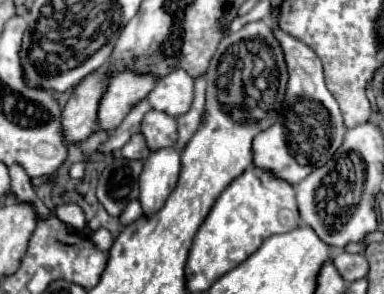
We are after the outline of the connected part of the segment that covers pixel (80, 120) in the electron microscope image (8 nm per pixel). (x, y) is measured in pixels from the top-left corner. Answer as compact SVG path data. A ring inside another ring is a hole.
M106 67L96 69L84 77L68 99L62 115L64 139L68 143L82 143L90 133L98 129L98 105L110 83L110 71Z

